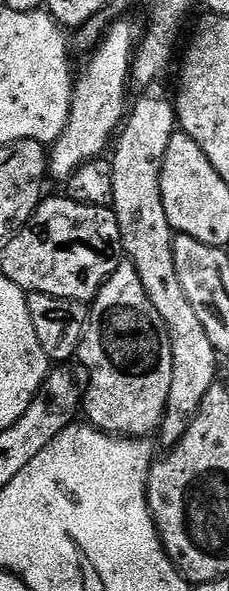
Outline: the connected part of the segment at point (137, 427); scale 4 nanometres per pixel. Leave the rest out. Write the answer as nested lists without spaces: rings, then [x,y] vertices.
[[[129,261],[119,263],[116,273],[104,281],[104,285],[98,290],[98,296],[90,307],[90,321],[88,330],[83,338],[82,344],[78,347],[76,356],[77,362],[82,362],[86,366],[86,375],[90,378],[90,388],[84,391],[84,415],[88,418],[89,426],[96,427],[100,431],[105,431],[107,435],[117,435],[119,437],[146,437],[149,431],[157,432],[162,426],[162,414],[168,401],[168,388],[172,385],[172,345],[170,344],[170,334],[164,325],[164,317],[156,313],[156,305],[148,297],[144,285],[140,281],[140,275],[136,273],[134,264]]]

